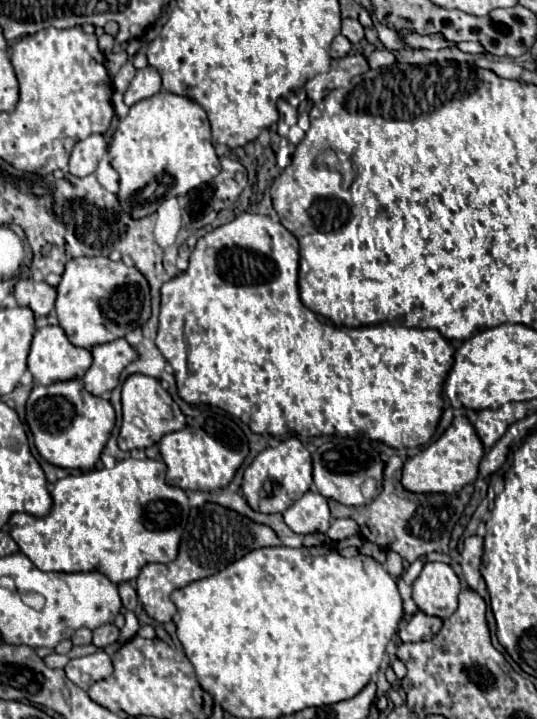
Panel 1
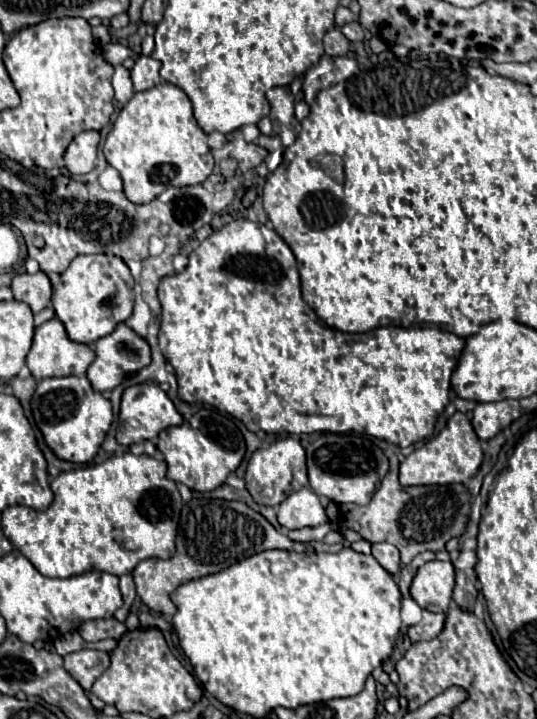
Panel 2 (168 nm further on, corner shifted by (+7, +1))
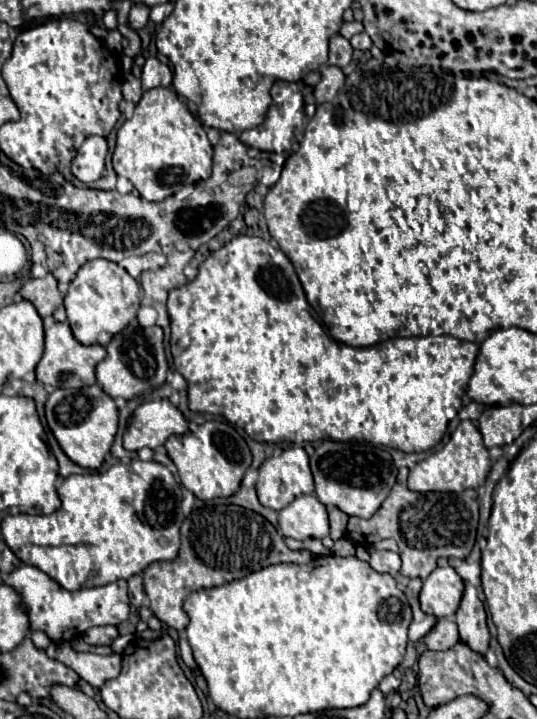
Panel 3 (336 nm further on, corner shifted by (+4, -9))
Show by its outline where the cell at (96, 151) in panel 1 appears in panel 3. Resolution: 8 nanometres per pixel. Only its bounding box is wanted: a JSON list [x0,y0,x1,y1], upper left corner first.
[72,136,108,182]

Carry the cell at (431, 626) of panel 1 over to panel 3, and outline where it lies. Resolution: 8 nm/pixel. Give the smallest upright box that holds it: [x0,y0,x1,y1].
[420,618,460,650]

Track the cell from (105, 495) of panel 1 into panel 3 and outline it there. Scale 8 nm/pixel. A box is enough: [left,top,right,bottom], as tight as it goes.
[2,460,184,590]

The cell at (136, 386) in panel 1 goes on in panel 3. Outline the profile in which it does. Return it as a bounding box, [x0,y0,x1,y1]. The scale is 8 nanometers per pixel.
[124,400,188,452]

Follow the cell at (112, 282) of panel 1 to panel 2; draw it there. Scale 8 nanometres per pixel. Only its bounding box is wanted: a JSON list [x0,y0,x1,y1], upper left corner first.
[53,254,133,344]

